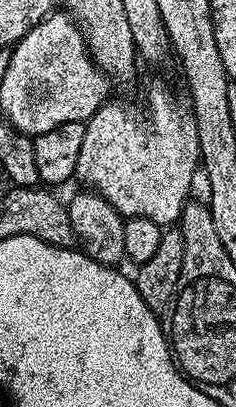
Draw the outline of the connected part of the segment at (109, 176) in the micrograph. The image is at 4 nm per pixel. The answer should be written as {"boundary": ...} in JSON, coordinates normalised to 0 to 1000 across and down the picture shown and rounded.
{"boundary":[[[657,211],[623,231],[623,273],[606,273],[589,260],[534,260],[521,251],[483,251],[458,246],[441,251],[428,265],[411,265],[411,275],[394,275],[394,285],[373,290],[360,302],[360,337],[343,344],[343,373],[326,383],[326,413],[318,415],[318,437],[352,445],[356,459],[381,462],[403,474],[462,491],[462,501],[479,501],[479,511],[496,511],[496,521],[525,541],[542,536],[610,536],[614,541],[648,541],[674,555],[725,560],[771,538],[775,509],[792,504],[809,477],[809,445],[826,437],[826,418],[847,415],[852,391],[843,386],[843,344],[835,339],[835,305],[826,285],[809,278],[788,258],[775,260],[703,221],[691,211]]]}

